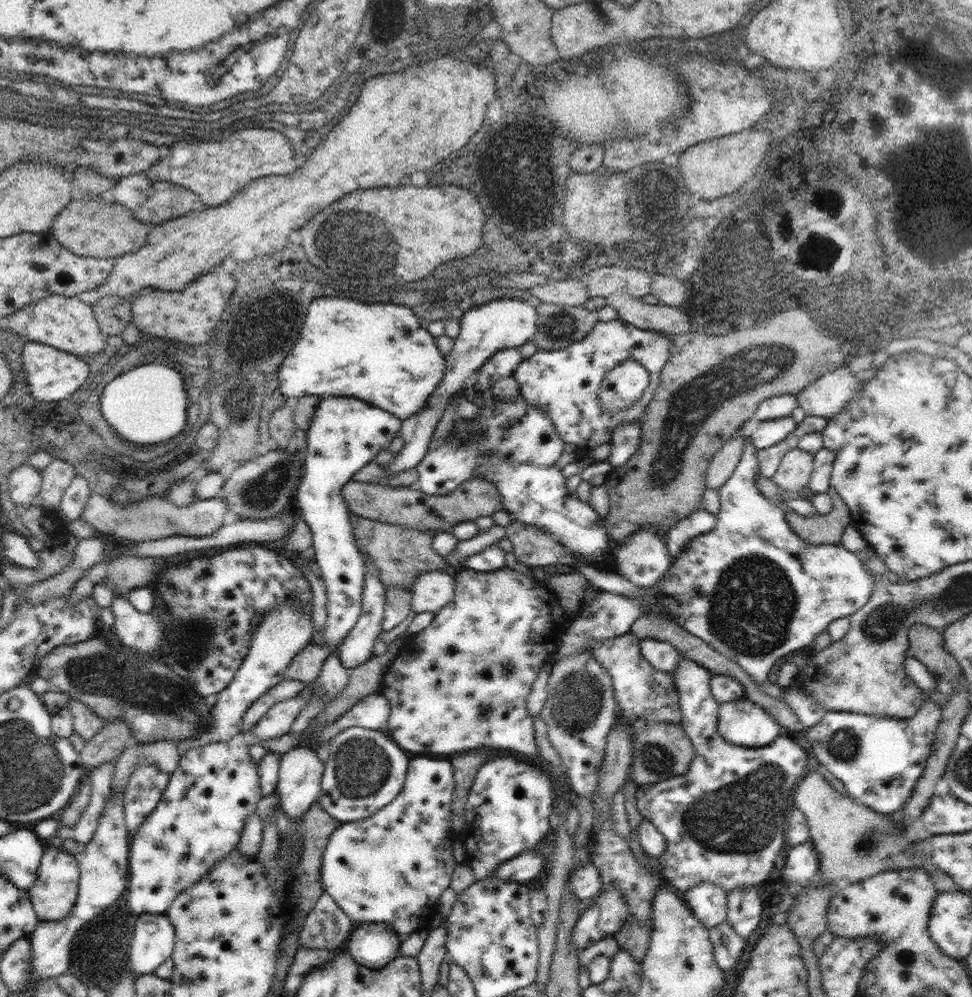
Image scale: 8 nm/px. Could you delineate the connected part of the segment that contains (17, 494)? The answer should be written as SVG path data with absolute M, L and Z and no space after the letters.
M29 464L17 466L11 474L9 480L13 482L13 488L7 492L9 500L19 508L25 510L27 506L35 504L39 490L41 490L41 472L35 470Z

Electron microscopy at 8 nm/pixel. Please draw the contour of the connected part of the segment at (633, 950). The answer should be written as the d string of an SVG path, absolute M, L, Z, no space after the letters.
M625 920L621 930L611 936L619 950L627 952L637 964L645 958L651 940L651 924L637 924L637 920Z

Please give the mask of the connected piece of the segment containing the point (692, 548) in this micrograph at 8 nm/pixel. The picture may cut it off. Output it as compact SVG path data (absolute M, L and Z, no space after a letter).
M751 436L743 438L743 454L739 458L739 464L737 468L733 470L731 478L719 488L719 514L715 516L717 518L717 524L713 530L697 536L697 538L691 538L687 540L687 544L683 544L681 552L679 552L679 558L675 560L675 566L673 566L673 578L669 582L657 582L655 586L651 586L651 594L657 598L657 602L663 604L663 608L669 612L671 620L677 622L683 630L691 632L693 636L701 638L703 642L707 642L709 646L713 646L717 652L733 658L749 676L753 682L757 684L763 684L767 682L767 674L771 670L771 666L775 664L775 660L779 660L781 656L797 650L797 652L807 652L809 646L813 644L813 640L817 640L817 636L821 636L827 628L829 622L837 620L837 618L843 618L843 616L853 616L859 608L863 608L871 596L871 590L873 590L873 576L865 570L863 562L859 558L855 558L853 552L845 550L841 544L821 544L821 546L809 546L805 540L801 540L793 530L791 526L787 524L785 520L785 510L779 508L779 506L773 506L771 502L765 500L763 492L759 490L759 484L757 484L757 474L759 474L759 460L757 460L757 448L753 446L751 442Z

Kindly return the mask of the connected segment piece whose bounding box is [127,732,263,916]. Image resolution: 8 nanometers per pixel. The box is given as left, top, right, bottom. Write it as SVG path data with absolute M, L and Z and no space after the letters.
M237 732L229 742L211 740L203 746L189 748L181 754L181 760L171 774L167 788L161 794L155 810L143 820L143 824L131 832L129 844L129 882L127 882L127 906L135 914L165 914L175 896L189 888L189 884L201 880L215 862L229 856L231 850L239 844L241 826L245 818L257 808L261 800L261 784L257 774L257 764L247 756L249 746L245 744L247 734Z

